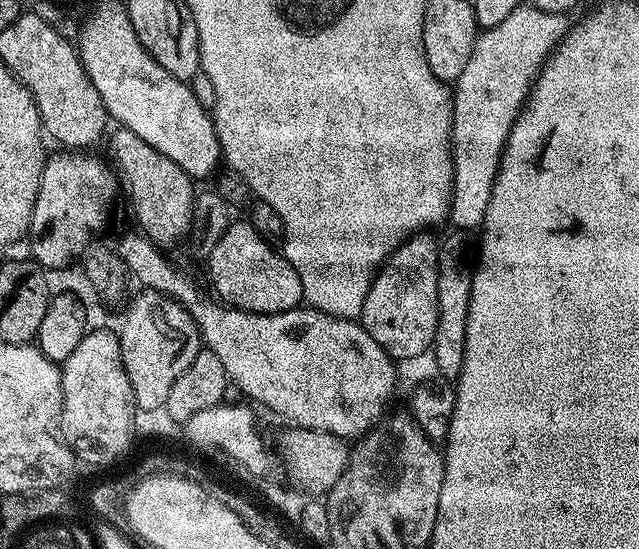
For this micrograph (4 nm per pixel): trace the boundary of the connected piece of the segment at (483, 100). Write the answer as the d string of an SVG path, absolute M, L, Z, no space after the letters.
M518 4L505 21L477 35L470 59L453 87L449 221L455 229L469 231L483 225L501 150L540 65L562 35L560 20L559 15Z

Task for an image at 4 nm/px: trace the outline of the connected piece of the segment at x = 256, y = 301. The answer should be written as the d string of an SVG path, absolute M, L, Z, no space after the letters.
M233 222L228 225L226 234L218 238L218 246L206 257L208 264L208 276L212 279L212 288L217 292L219 299L225 305L240 308L244 312L261 312L262 314L274 314L275 312L285 312L291 308L301 307L304 300L302 282L298 274L290 266L290 262L285 260L279 251L276 252L269 241L260 237L252 225L247 222Z

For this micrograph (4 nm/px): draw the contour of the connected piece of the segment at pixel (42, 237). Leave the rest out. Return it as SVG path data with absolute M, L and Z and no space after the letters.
M60 150L57 156L49 155L44 161L40 190L34 208L34 218L30 229L32 252L37 264L45 270L64 268L71 262L72 256L79 257L93 243L92 228L100 228L108 220L108 207L112 204L116 192L118 196L118 176L96 156L88 156L84 150Z

